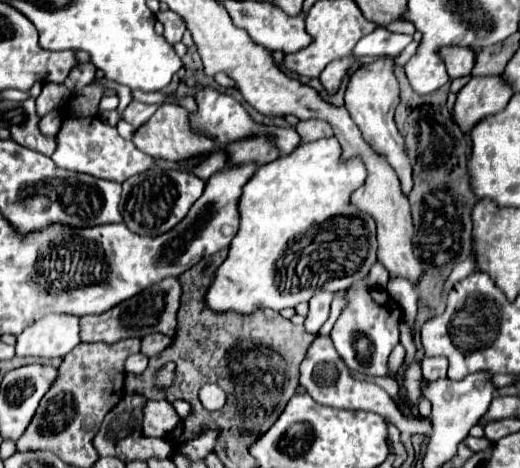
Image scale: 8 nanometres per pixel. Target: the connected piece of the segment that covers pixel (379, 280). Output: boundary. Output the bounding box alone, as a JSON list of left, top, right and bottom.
[369,262,389,290]

